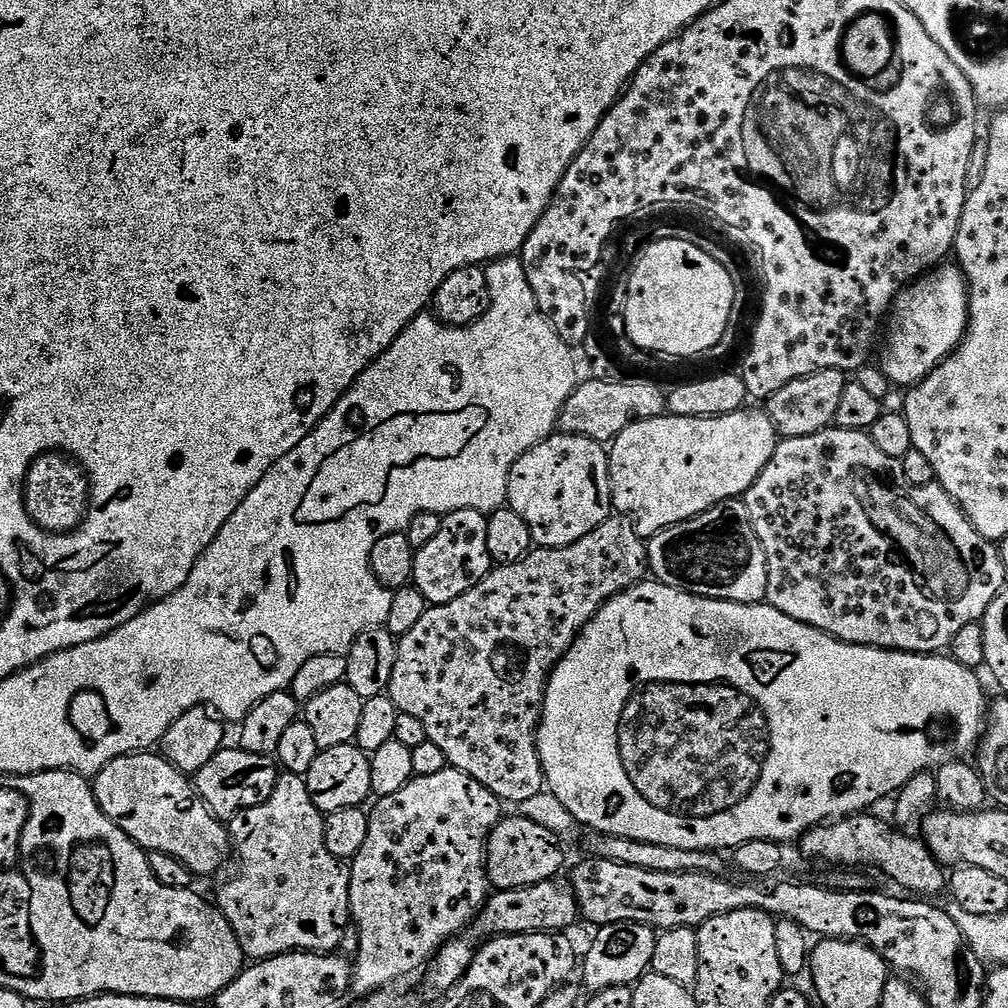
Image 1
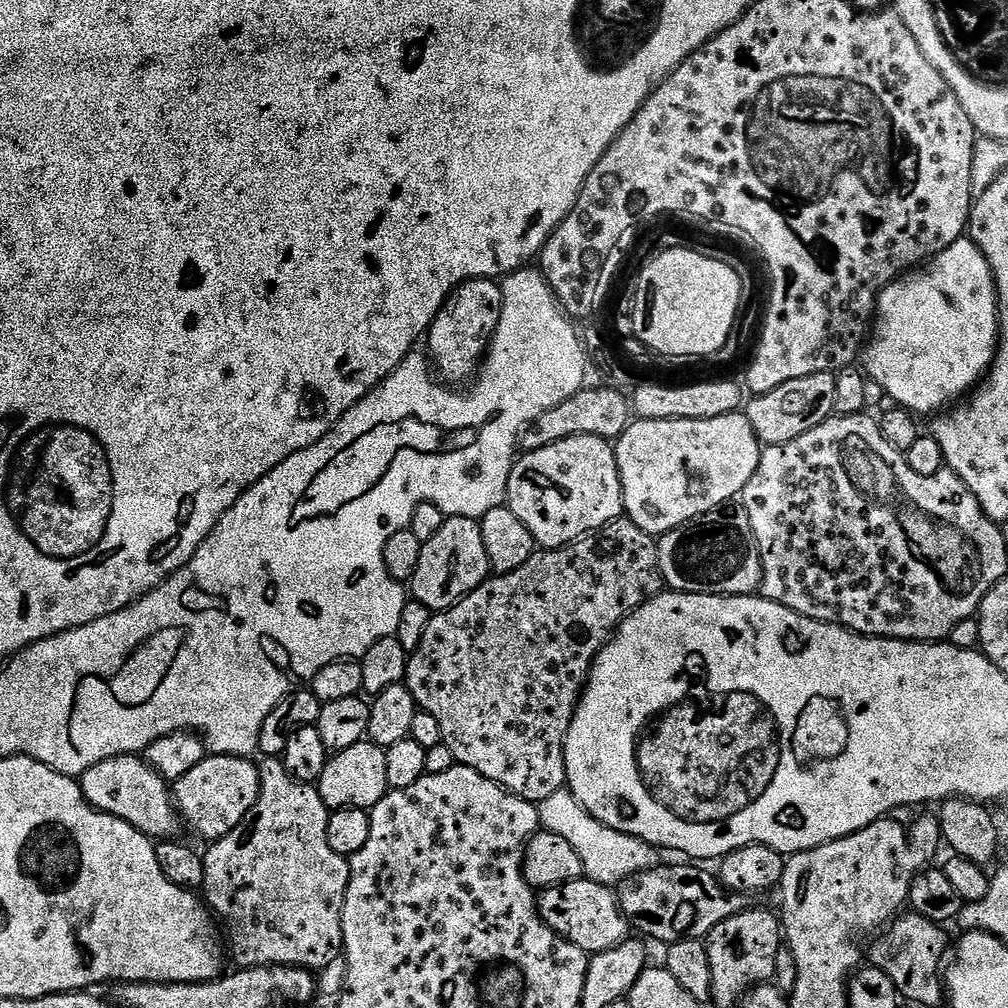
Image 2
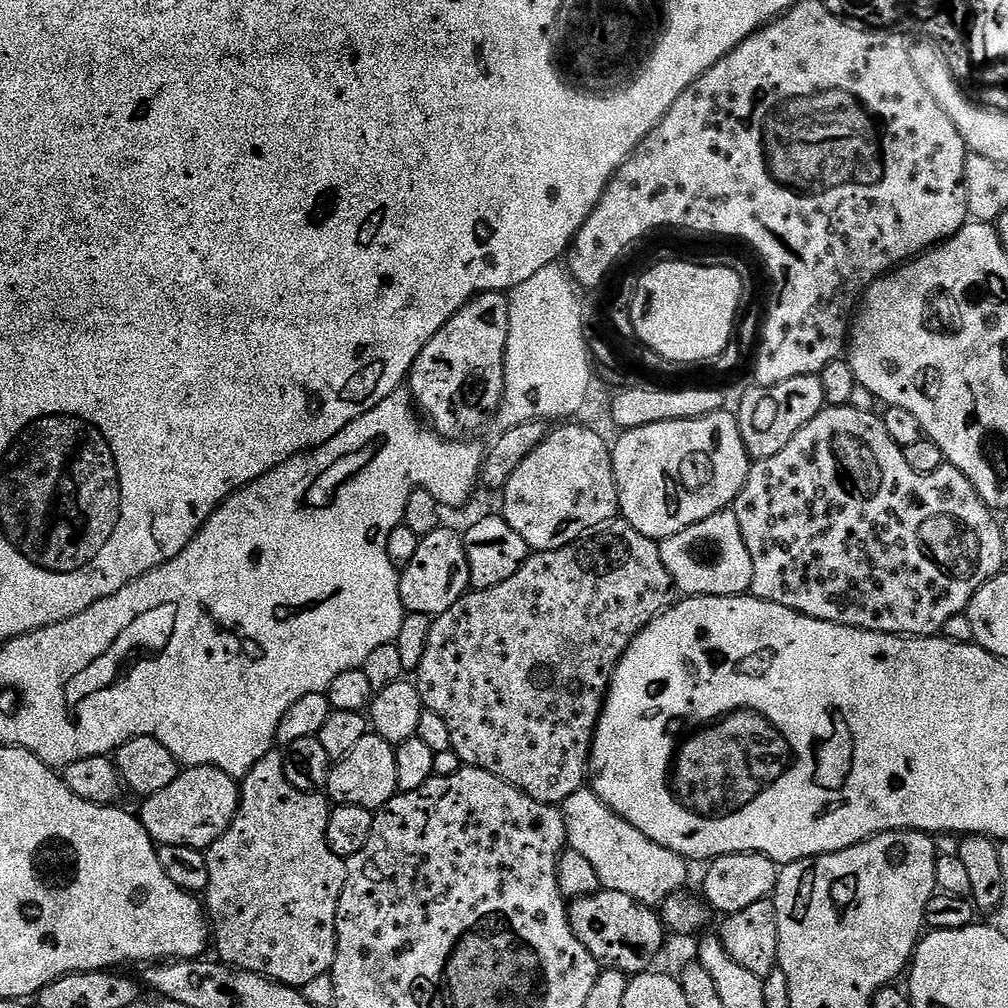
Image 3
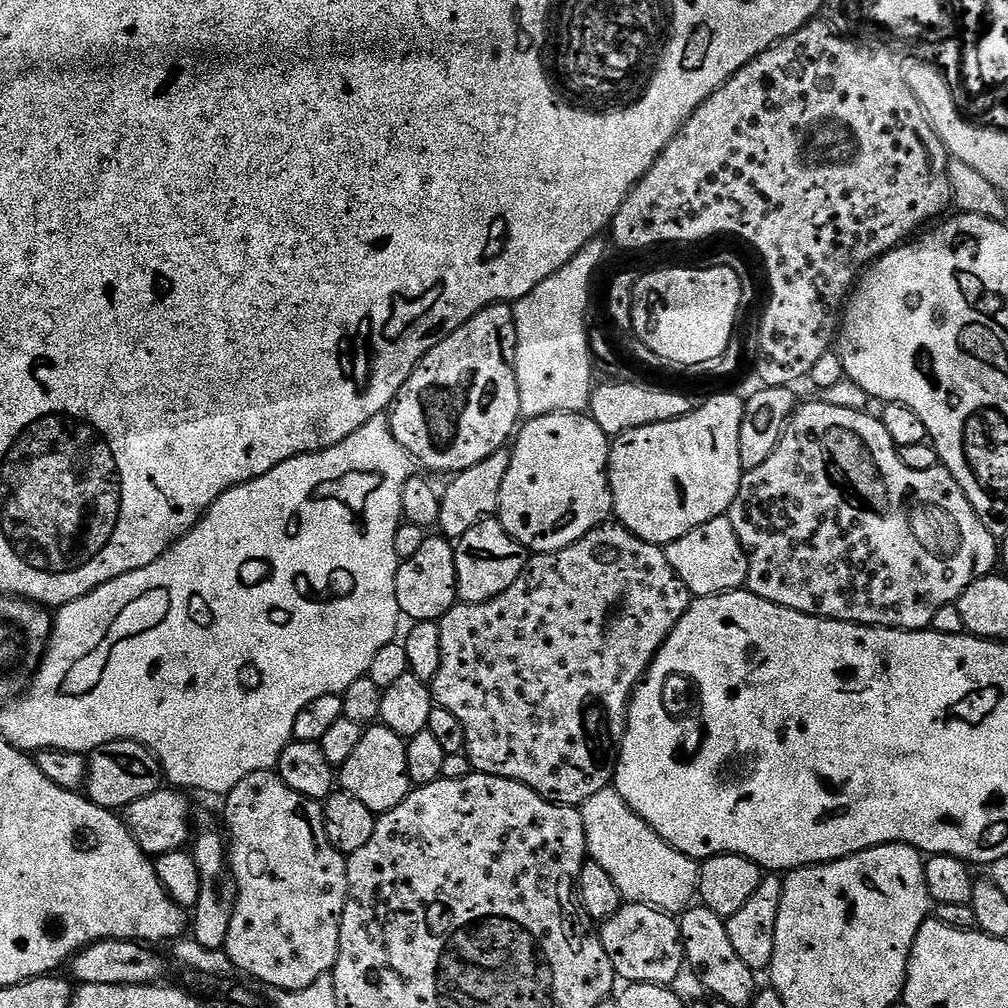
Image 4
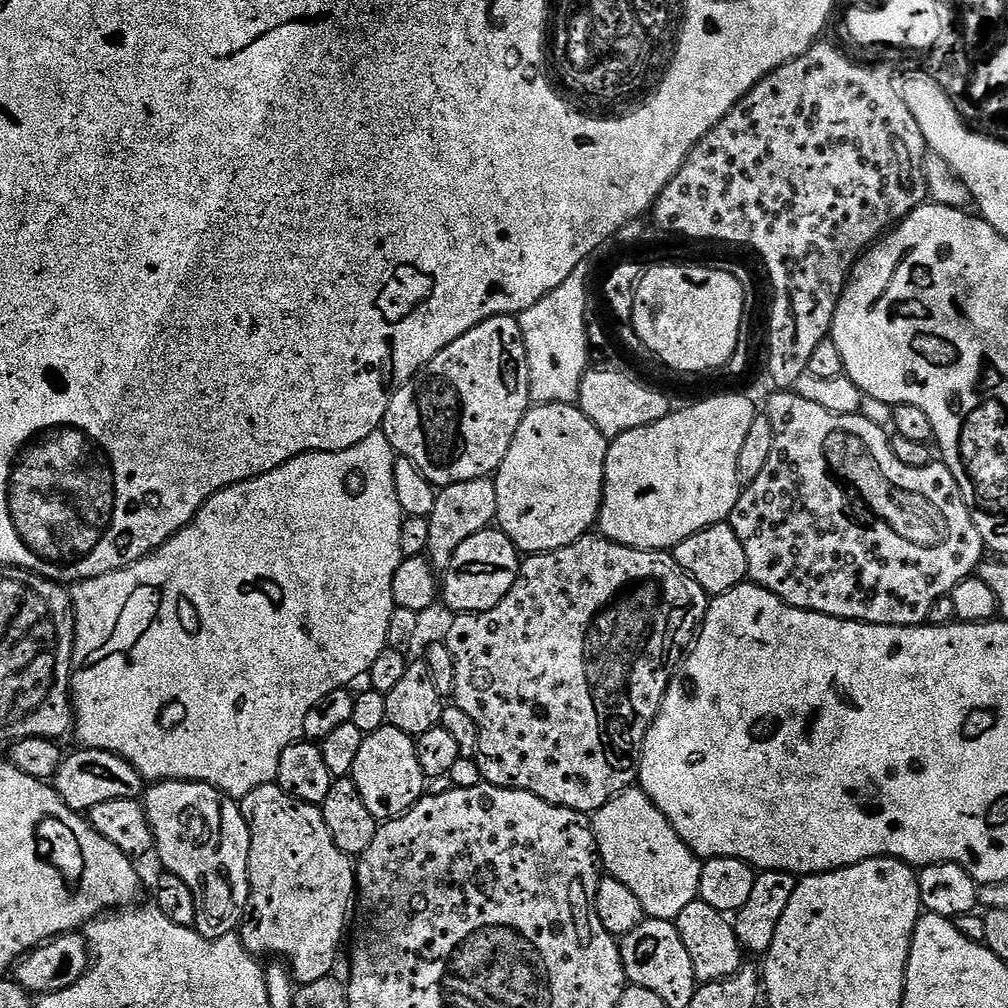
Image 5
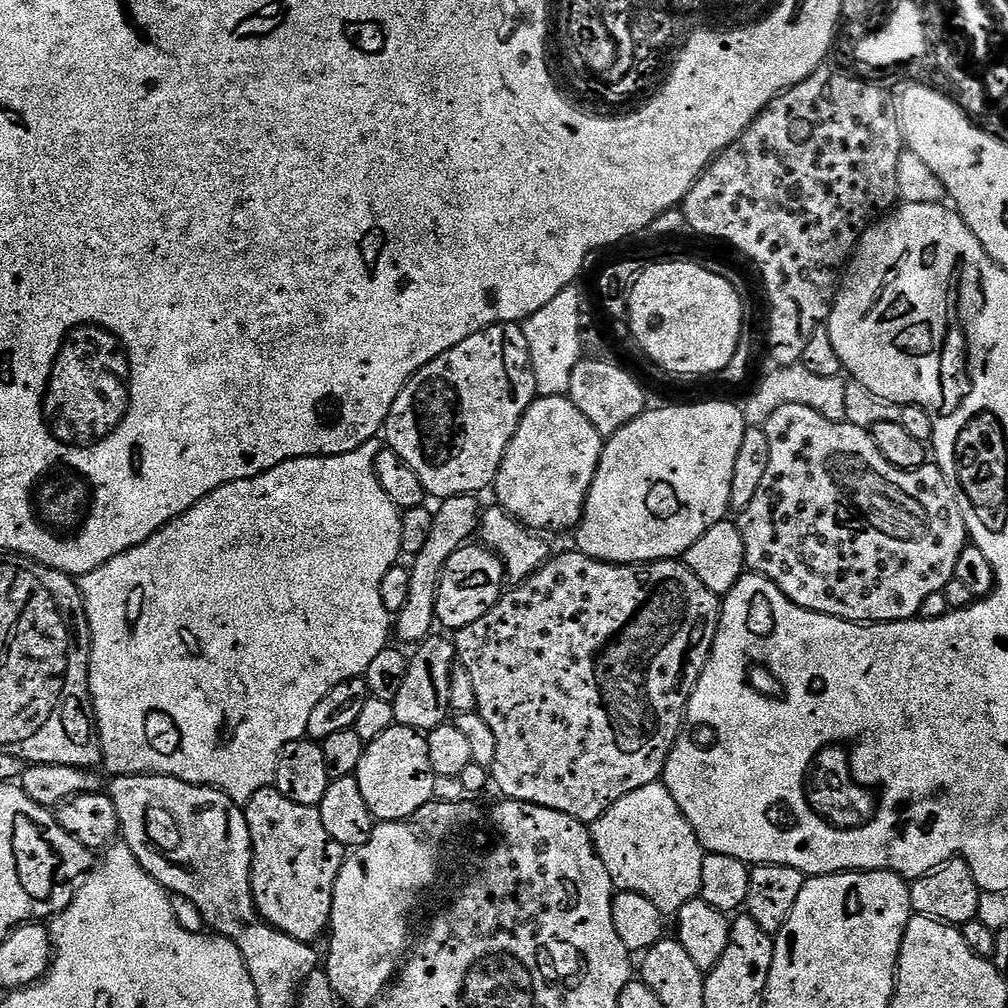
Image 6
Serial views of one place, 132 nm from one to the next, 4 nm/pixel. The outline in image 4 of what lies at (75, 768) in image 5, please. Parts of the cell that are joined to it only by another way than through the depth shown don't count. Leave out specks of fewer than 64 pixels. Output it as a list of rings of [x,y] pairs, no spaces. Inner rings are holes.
[[[133,740],[110,742],[101,748],[95,748],[88,756],[88,778],[86,795],[99,808],[123,810],[129,808],[138,798],[154,794],[165,787],[166,774],[160,765],[160,758],[146,746]]]

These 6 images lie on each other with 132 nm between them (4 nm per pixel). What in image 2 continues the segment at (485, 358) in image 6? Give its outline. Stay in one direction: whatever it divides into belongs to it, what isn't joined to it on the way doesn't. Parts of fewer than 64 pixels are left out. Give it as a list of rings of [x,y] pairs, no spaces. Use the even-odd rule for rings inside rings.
[[[495,279],[467,280],[456,285],[426,333],[427,355],[445,385],[460,386],[463,380],[471,381],[477,375],[501,318],[502,290]]]

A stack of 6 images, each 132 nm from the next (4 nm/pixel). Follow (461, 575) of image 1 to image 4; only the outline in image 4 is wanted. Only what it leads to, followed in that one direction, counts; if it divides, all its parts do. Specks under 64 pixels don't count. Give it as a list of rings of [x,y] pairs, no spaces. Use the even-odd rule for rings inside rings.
[[[440,534],[424,539],[422,546],[396,570],[396,593],[401,617],[409,621],[439,622],[458,602],[456,595],[456,550],[453,541]]]

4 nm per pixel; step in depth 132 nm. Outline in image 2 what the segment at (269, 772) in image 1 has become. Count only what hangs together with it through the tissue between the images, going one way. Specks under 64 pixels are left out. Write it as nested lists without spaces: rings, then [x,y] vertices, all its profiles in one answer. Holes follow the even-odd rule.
[[[205,755],[204,760],[198,762],[198,766],[194,766],[194,770],[190,770],[190,774],[186,774],[174,782],[176,811],[181,821],[187,827],[189,824],[204,839],[204,842],[215,842],[226,838],[226,834],[230,834],[230,830],[234,830],[234,826],[238,826],[238,822],[242,822],[242,818],[246,818],[246,814],[250,814],[254,802],[258,802],[259,797],[260,769],[255,759],[246,756]]]

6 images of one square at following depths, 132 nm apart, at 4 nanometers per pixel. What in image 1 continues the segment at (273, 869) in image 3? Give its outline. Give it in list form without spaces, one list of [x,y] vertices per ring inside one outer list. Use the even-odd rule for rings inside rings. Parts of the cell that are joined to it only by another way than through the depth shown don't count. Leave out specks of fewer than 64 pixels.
[[[284,772],[280,779],[277,780],[270,798],[266,798],[266,802],[262,802],[253,808],[243,808],[227,825],[230,848],[234,853],[235,860],[237,856],[236,873],[217,890],[214,903],[220,909],[220,913],[226,918],[226,922],[230,922],[230,926],[242,946],[244,955],[249,961],[268,960],[272,956],[281,956],[287,952],[323,952],[332,954],[339,949],[345,931],[350,924],[350,913],[352,910],[350,906],[350,872],[338,857],[330,854],[330,850],[326,850],[325,819],[325,813],[320,812],[318,806],[314,806],[314,802],[310,798],[307,779],[303,776],[296,776],[293,772]]]

